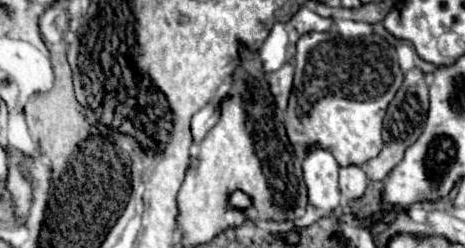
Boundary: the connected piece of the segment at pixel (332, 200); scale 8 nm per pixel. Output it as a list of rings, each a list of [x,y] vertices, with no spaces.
[[[314,147],[306,155],[302,169],[304,169],[304,181],[308,187],[310,205],[324,213],[336,211],[340,207],[340,191],[338,191],[340,167],[336,159],[328,151]]]

